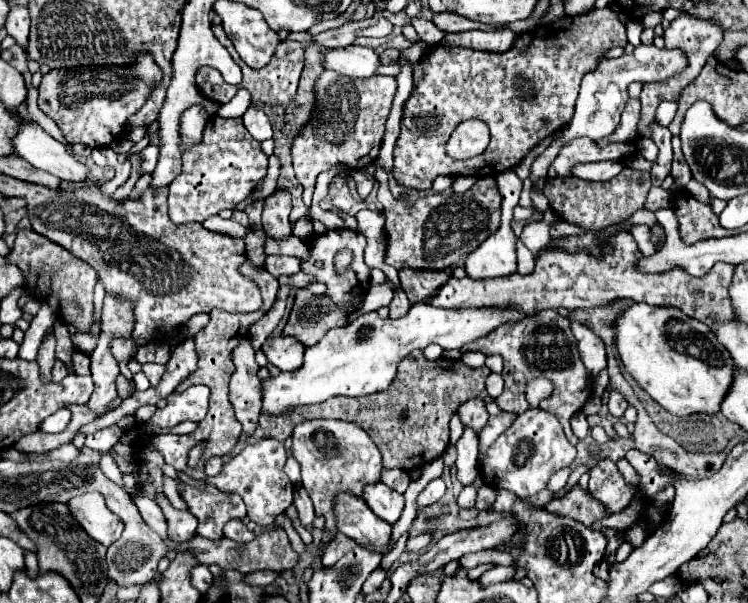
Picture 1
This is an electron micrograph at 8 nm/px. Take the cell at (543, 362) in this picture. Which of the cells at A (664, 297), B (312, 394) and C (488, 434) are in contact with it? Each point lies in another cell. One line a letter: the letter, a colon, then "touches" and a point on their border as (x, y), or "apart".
A: touches (542, 310)
B: touches (493, 331)
C: touches (510, 411)

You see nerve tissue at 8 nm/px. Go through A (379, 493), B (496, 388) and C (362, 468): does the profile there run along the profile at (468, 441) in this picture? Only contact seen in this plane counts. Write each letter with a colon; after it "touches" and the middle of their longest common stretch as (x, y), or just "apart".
A: apart
B: apart
C: apart

